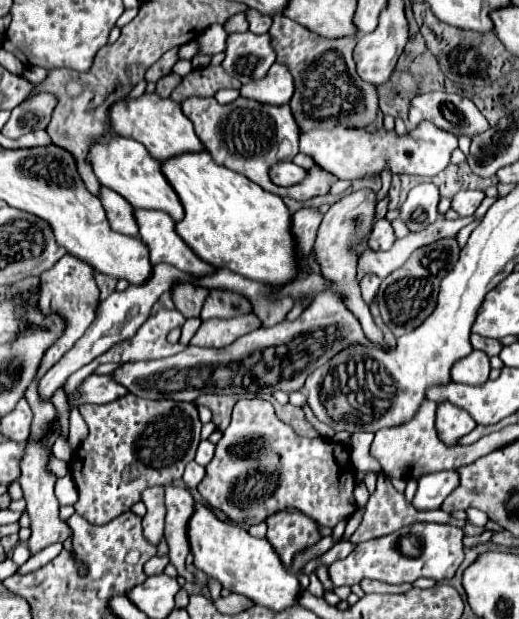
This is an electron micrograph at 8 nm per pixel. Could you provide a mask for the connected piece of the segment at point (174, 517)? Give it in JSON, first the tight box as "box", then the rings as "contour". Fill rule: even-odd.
{"box":[166,486,195,582],"contour":[[[166,486],[166,542],[168,556],[180,576],[188,582],[195,581],[192,573],[185,569],[186,556],[190,552],[188,522],[194,514],[194,500],[186,488]]]}

